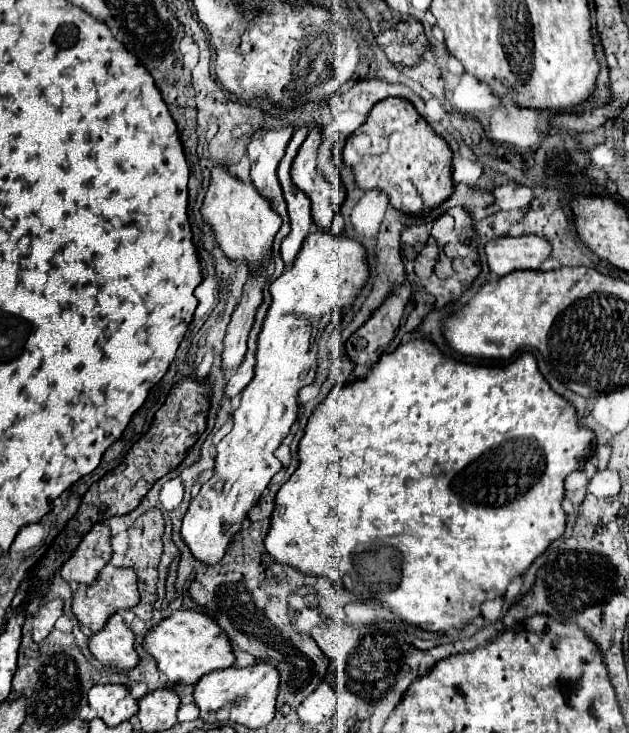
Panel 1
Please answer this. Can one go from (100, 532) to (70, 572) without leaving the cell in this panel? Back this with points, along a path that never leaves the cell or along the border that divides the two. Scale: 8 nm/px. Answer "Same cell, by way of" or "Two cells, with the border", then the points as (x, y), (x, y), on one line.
Same cell, by way of (81, 555)

